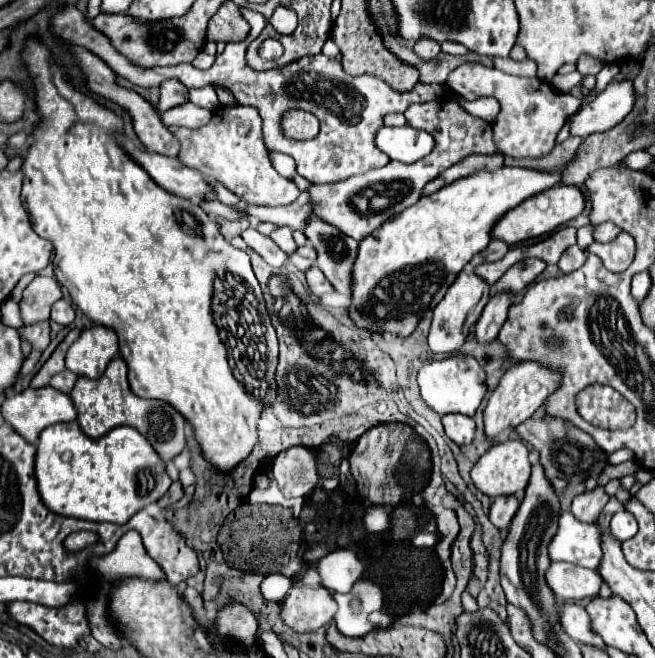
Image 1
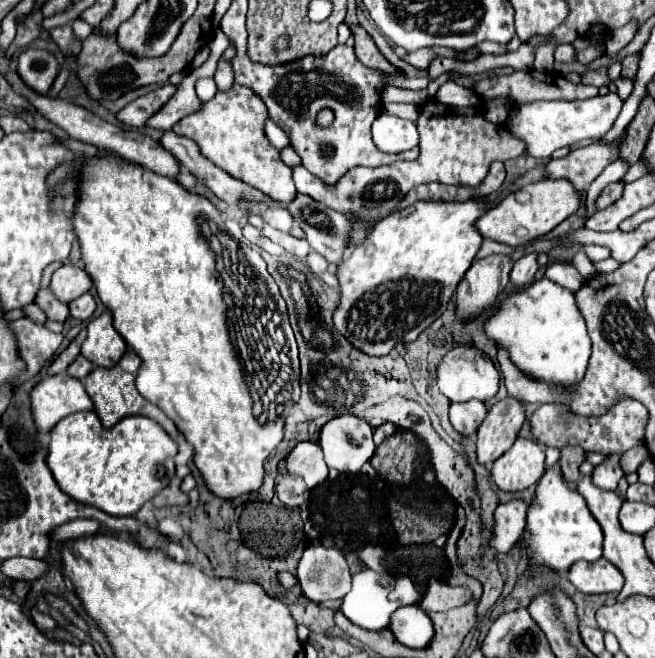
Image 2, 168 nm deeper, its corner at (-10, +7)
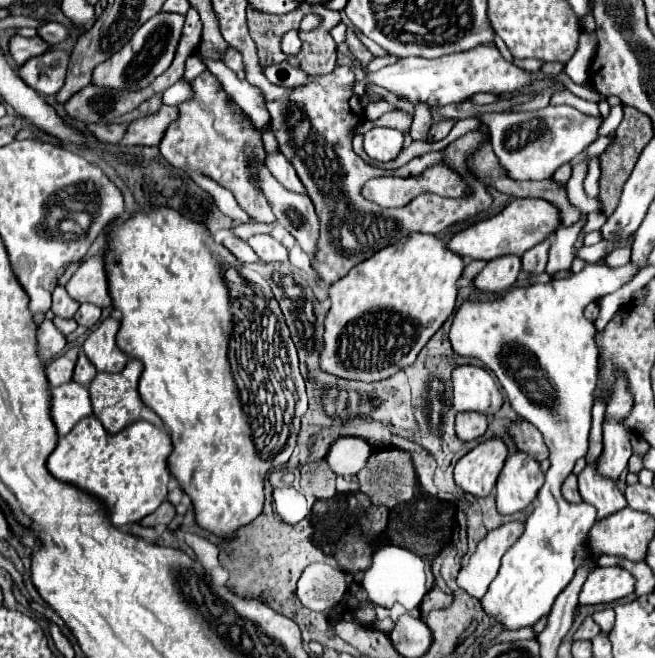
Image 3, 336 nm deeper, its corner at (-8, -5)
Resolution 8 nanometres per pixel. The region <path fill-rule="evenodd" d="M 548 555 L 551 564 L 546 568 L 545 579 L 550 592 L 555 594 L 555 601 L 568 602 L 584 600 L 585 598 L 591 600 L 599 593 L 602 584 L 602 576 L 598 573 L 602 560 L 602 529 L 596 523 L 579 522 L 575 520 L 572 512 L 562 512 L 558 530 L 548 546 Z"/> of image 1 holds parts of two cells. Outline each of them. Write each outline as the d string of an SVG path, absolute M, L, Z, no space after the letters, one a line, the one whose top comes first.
M562 512L548 555L551 562L569 562L598 570L602 560L602 529L596 523L576 521L572 512Z
M553 561L545 571L545 579L550 592L555 594L555 601L568 602L584 600L595 597L599 593L602 584L602 576L598 570L589 570L573 563Z

